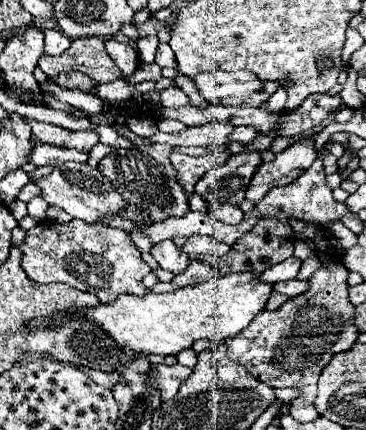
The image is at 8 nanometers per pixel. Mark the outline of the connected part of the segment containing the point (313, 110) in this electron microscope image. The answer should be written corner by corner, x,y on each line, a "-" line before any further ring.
314,93
310,97
304,99
304,103
294,109
294,111
288,111
288,113
270,113
266,109
266,105
260,105
260,107
228,107
228,105
208,105
208,107
194,107
194,105
188,105
188,107
178,107
178,109
170,109
170,107
162,107
158,105
154,111
148,111
146,115
152,117
152,119
176,119
176,121
182,121
184,125
192,127
192,125
206,125
210,121
222,121
222,123
232,123
234,127
236,125
246,125
246,127
254,127
256,133
260,135
268,135
268,137
298,137
302,133
308,133
308,131
314,131
322,125
322,121
330,119
342,105
342,99
338,95
320,95
320,93

